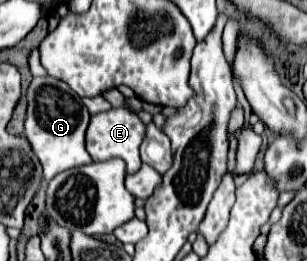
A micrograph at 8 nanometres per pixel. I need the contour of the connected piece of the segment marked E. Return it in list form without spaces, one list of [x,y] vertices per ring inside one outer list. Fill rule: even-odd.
[[[114,107],[90,119],[90,125],[86,131],[86,149],[94,161],[108,161],[108,159],[120,157],[126,161],[126,171],[136,173],[142,167],[138,149],[144,137],[146,137],[146,125],[140,121],[140,117],[126,107]]]

